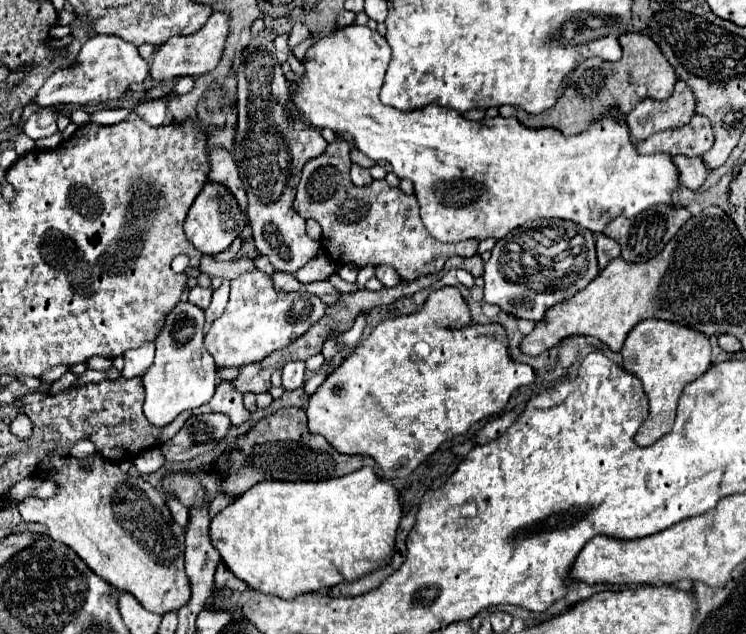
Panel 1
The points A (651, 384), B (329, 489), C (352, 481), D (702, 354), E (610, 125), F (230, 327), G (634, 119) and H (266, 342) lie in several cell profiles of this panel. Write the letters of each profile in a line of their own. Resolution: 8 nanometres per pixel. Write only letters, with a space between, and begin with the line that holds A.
A D
B C
E
F H
G

